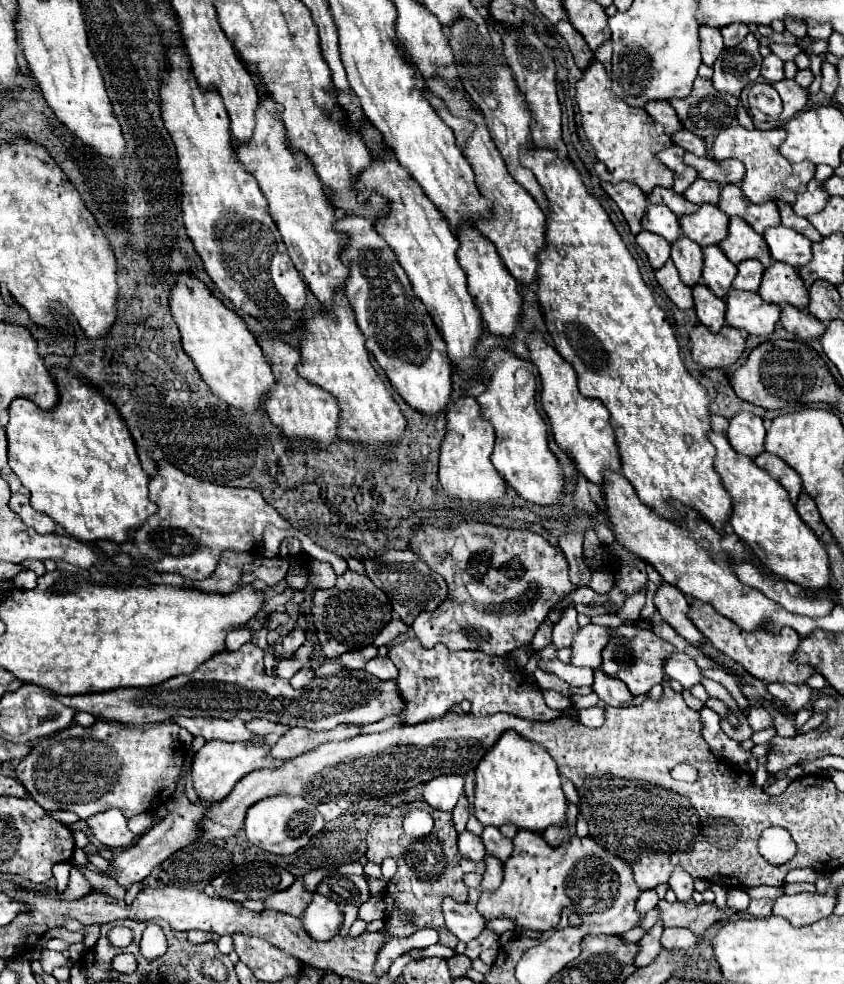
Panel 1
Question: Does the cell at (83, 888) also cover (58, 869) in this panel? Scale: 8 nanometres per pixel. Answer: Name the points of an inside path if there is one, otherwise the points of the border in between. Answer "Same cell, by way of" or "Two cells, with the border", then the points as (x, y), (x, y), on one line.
Two cells, with the border (58, 893), (63, 892), (67, 888), (68, 880), (70, 879), (70, 870), (72, 870), (73, 867)

